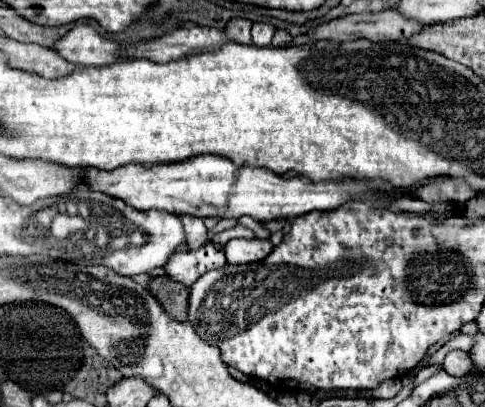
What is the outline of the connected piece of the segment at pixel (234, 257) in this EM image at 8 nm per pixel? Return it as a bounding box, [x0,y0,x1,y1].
[225,239,273,265]

